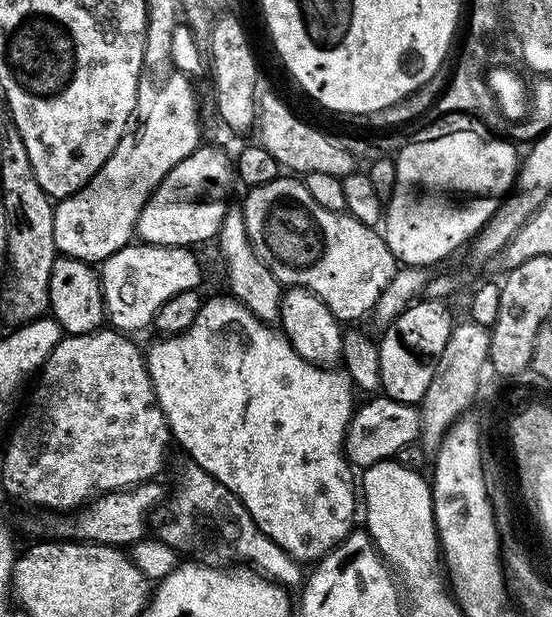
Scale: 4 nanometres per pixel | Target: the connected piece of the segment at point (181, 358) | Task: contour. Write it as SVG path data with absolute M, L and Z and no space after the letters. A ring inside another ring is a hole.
M231 295L225 297L212 297L203 302L198 311L198 319L186 331L161 336L160 341L153 343L146 349L148 374L156 392L156 403L168 421L168 431L173 442L176 441L189 453L191 464L202 467L222 487L226 487L250 511L254 523L267 537L274 539L282 551L292 556L297 563L315 563L332 550L348 533L353 532L352 520L356 517L356 503L358 507L358 485L352 482L353 466L344 455L344 437L348 433L348 425L352 421L354 404L352 393L354 386L351 378L339 368L321 367L314 362L308 362L294 349L284 334L275 329L271 324L259 321L245 305Z

